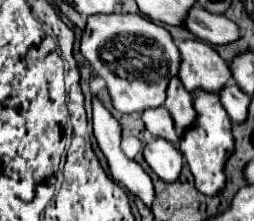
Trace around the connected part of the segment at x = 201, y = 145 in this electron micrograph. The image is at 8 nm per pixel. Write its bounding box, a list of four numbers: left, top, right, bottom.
[180,88,234,196]

